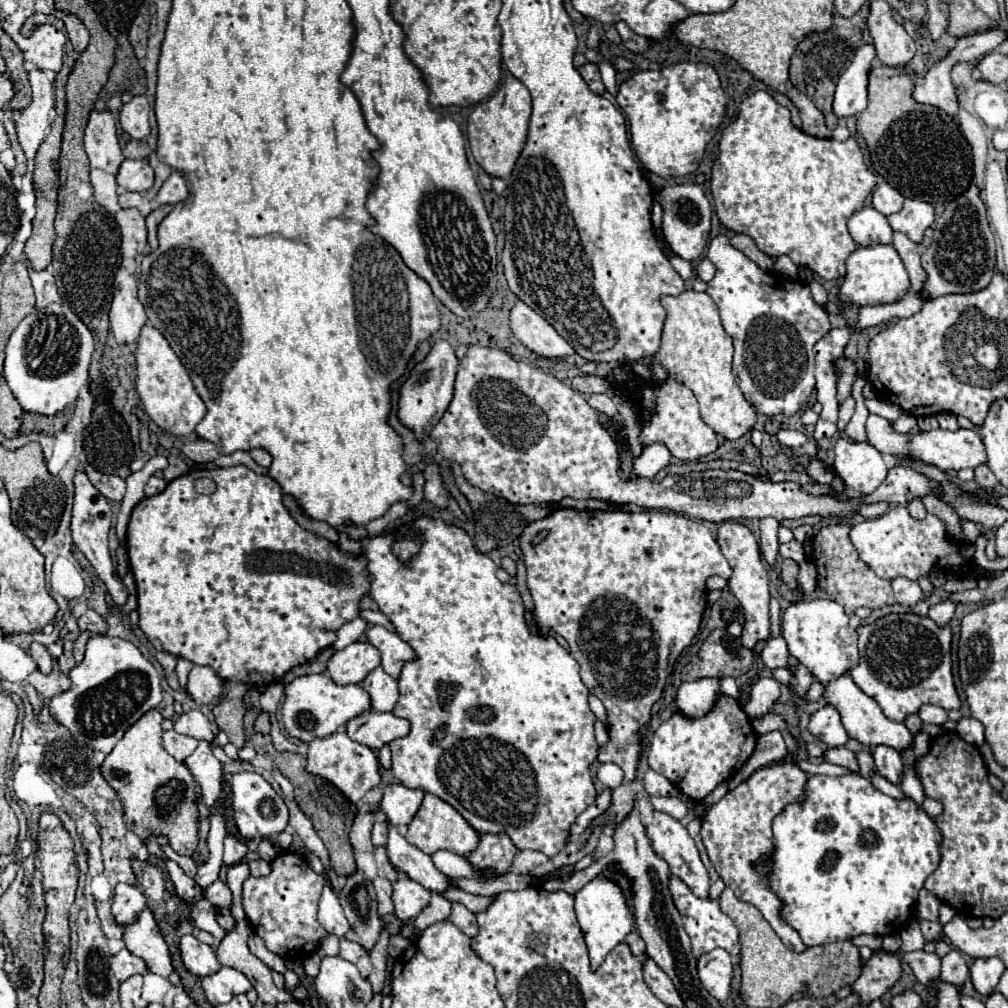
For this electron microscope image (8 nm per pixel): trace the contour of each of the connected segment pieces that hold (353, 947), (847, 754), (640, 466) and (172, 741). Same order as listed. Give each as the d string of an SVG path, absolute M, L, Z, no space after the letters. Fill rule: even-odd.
M342 938L340 940L340 958L344 958L344 960L348 960L348 962L358 962L358 944L354 944L354 942L350 942L350 940L346 940L346 938Z
M844 746L826 750L824 758L826 758L826 762L830 762L830 764L838 764L838 766L844 766L844 768L848 768L848 770L852 770L852 772L858 772L858 770L860 770L854 752L848 750L848 748L844 748Z
M654 444L654 446L646 446L642 450L642 456L634 460L634 476L636 478L648 478L654 480L654 476L668 466L672 460L670 452L666 450L666 446L662 444Z
M174 730L164 732L164 748L178 762L184 762L196 750L196 746L198 746L198 740L196 738L182 736L182 734L174 732Z

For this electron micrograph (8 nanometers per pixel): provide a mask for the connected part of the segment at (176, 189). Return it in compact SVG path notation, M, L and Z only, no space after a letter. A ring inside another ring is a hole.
M172 172L170 178L162 184L156 196L156 202L158 204L178 204L178 202L184 202L186 198L188 198L188 188L186 188L184 178L178 172Z

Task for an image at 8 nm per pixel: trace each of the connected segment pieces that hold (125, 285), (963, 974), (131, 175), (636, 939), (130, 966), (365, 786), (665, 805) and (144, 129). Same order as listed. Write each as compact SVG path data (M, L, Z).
M124 268L118 270L114 280L114 300L110 308L110 330L118 344L132 344L138 340L142 326L146 324L144 306L136 296L136 278L132 278Z
M950 950L944 958L942 958L942 974L940 974L942 982L952 984L958 988L958 992L962 992L964 982L970 978L968 972L968 964L964 960L964 956L958 950Z
M124 160L116 176L118 186L132 192L146 192L154 184L154 170L148 160Z
M630 932L628 936L626 936L626 944L630 946L630 950L632 950L632 954L642 954L644 950L646 950L646 944L644 944L644 940L636 934L636 932Z
M126 948L112 956L110 966L112 966L112 972L116 974L116 978L118 978L120 982L124 982L126 978L130 978L130 976L134 976L134 974L142 974L142 976L148 974L146 962L144 962L142 958L138 958L138 956L134 956L134 954L132 954L130 950L126 950Z
M344 730L334 732L330 738L316 738L308 746L310 748L308 748L306 770L330 780L352 802L358 802L368 790L372 790L380 784L380 762L376 758L376 754L368 746L362 746L362 744L350 740Z
M670 796L670 798L652 798L650 804L654 806L654 810L666 812L666 814L670 814L676 820L682 820L688 814L688 806L680 798L676 798L676 796Z
M134 96L128 104L122 106L120 110L120 124L126 134L130 134L134 140L144 140L150 134L150 124L148 124L148 100L146 96Z

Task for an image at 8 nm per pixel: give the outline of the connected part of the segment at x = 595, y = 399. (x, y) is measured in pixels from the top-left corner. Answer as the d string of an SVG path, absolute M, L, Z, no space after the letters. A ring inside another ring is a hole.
M592 394L592 396L590 396L590 406L592 406L594 410L606 414L606 416L616 416L616 414L618 414L614 400L612 400L610 396L606 396L606 394Z

